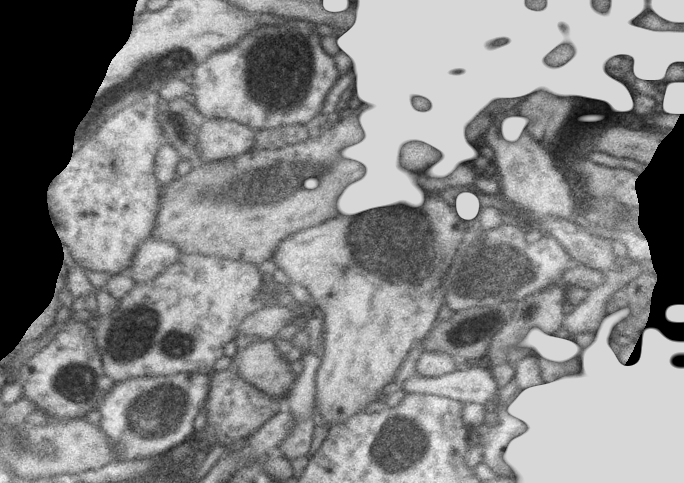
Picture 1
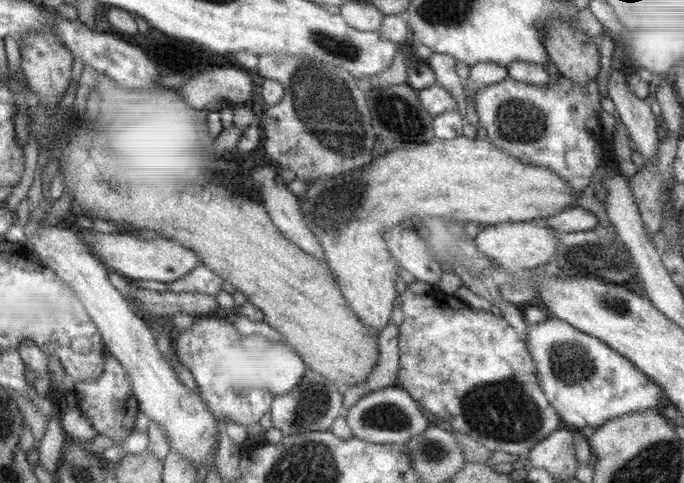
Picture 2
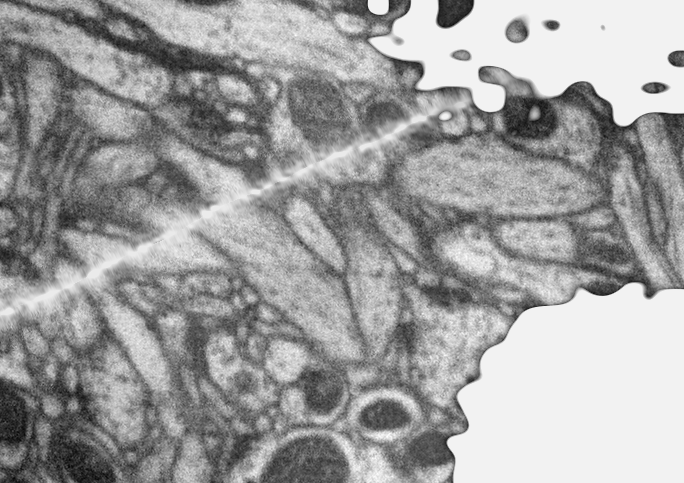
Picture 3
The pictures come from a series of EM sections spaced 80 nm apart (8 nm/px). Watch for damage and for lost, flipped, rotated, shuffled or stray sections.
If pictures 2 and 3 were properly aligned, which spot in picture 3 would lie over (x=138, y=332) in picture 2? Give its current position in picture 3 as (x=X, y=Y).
(x=145, y=329)

